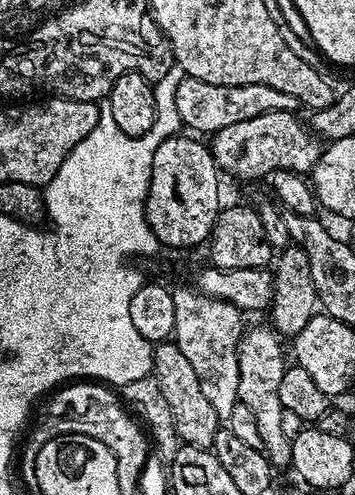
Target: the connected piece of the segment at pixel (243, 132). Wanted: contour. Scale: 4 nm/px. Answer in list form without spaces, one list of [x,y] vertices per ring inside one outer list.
[[[283,109],[270,111],[262,115],[254,115],[254,119],[242,119],[242,123],[230,123],[230,127],[222,127],[217,133],[211,134],[210,148],[212,157],[216,160],[216,168],[221,174],[232,177],[267,178],[269,173],[278,171],[294,171],[301,175],[311,174],[312,168],[322,156],[322,141],[312,132],[307,124],[304,125],[296,118],[295,112]]]

